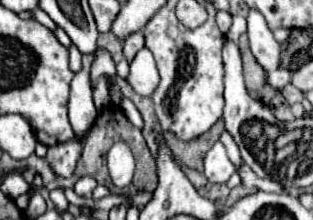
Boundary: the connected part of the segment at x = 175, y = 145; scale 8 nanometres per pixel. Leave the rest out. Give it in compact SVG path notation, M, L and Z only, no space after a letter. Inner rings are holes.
M220 120L212 130L208 130L204 136L196 138L194 142L186 144L186 142L178 140L174 134L164 134L164 140L180 164L186 164L188 168L202 172L202 160L204 160L206 152L214 146L214 142L218 142L222 130L224 130L224 122Z

